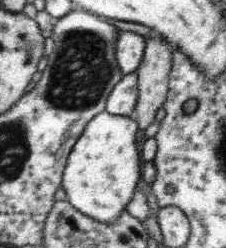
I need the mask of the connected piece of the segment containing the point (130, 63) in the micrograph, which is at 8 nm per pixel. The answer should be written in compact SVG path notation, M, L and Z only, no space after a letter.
M121 31L117 34L117 61L123 75L137 72L143 63L147 41L135 31Z

